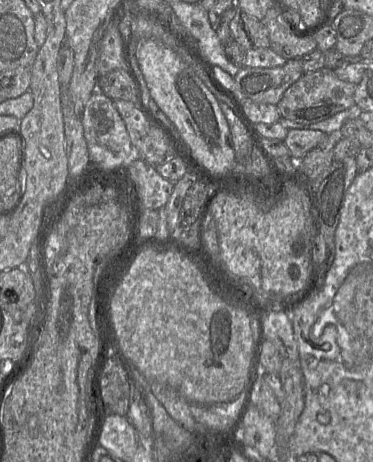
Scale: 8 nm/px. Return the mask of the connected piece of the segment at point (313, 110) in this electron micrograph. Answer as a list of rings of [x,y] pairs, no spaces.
[[[323,67],[302,75],[283,94],[277,104],[280,115],[300,124],[310,124],[328,119],[355,105],[357,85],[341,80],[332,69]]]

